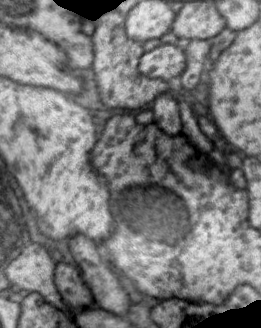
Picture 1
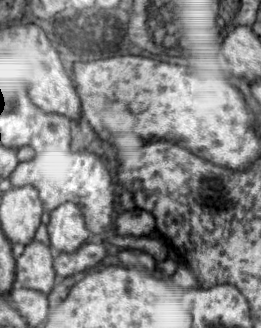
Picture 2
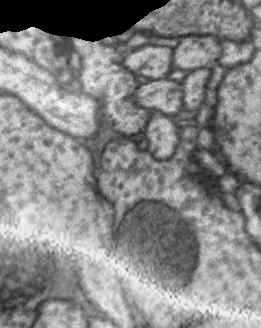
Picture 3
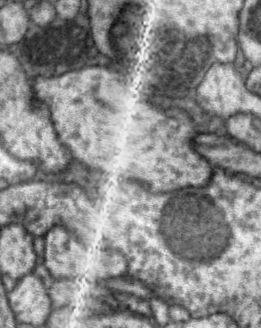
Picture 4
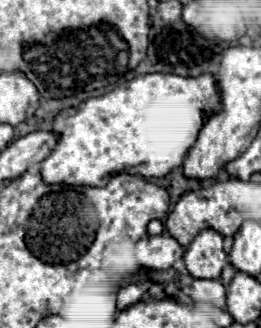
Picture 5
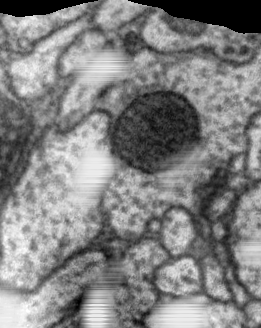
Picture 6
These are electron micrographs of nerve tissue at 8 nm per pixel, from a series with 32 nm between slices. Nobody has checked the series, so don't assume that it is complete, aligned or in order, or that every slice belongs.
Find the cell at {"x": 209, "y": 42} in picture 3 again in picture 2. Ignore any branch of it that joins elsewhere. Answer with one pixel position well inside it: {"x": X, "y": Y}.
{"x": 33, "y": 269}

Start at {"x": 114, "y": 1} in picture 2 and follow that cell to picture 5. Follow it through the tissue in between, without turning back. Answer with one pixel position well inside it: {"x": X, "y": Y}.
{"x": 172, "y": 9}

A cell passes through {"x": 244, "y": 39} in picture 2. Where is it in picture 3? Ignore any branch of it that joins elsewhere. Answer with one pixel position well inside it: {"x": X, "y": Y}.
{"x": 66, "y": 324}

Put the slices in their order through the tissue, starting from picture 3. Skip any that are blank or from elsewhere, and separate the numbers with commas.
3, 6, 5, 4, 1, 2

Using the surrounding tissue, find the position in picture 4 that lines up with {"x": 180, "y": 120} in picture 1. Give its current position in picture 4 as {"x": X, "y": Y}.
{"x": 118, "y": 274}

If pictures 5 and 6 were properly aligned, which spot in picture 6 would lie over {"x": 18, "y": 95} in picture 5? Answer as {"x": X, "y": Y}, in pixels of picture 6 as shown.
{"x": 25, "y": 83}

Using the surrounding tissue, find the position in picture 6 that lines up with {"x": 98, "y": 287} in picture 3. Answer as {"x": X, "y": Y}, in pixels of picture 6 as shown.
{"x": 75, "y": 100}

